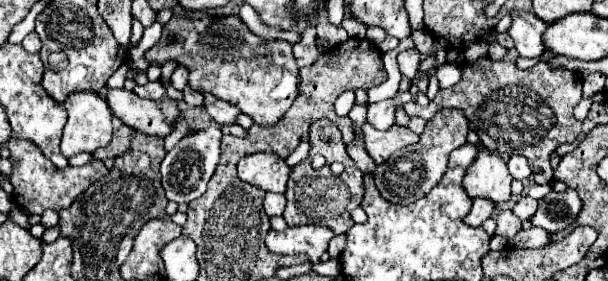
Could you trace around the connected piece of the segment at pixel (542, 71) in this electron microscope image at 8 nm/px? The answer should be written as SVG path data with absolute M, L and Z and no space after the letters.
M512 48L502 62L494 62L488 56L476 62L464 62L460 64L462 80L456 86L440 90L428 106L408 102L404 110L424 120L430 120L444 108L464 110L470 130L478 132L480 142L490 152L524 156L536 184L548 184L552 180L550 154L564 142L576 142L582 132L582 122L574 118L574 108L582 100L582 78L566 68L552 68L546 60L540 60L528 70L520 70L516 60L518 52Z

